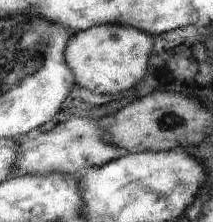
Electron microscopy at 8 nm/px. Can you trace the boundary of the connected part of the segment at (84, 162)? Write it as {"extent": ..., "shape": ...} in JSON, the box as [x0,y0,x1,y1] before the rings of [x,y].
{"extent":[17,117,120,176],"shape":[[[72,117],[66,123],[57,125],[50,132],[41,132],[36,138],[28,134],[17,140],[21,154],[17,154],[19,176],[50,176],[50,174],[74,175],[80,170],[105,166],[120,157],[116,146],[107,143],[104,130],[97,120]]]}

